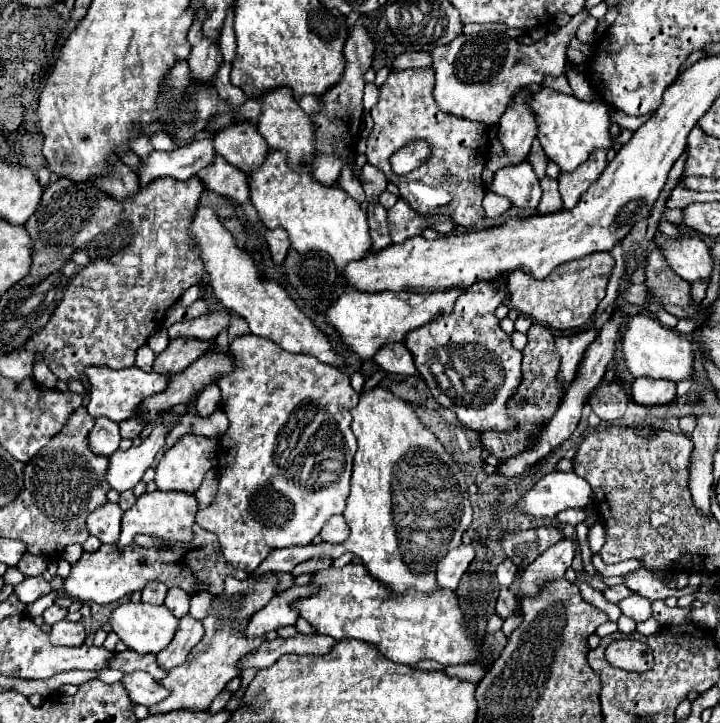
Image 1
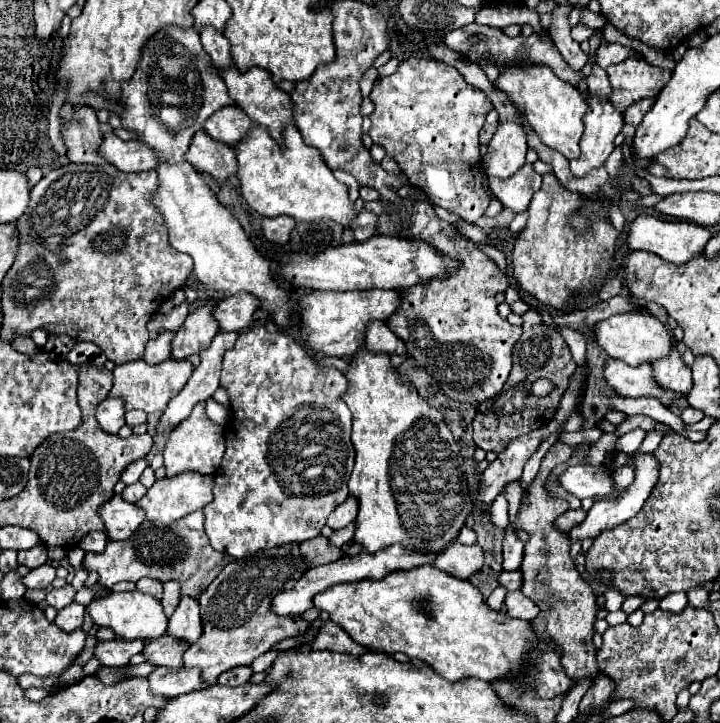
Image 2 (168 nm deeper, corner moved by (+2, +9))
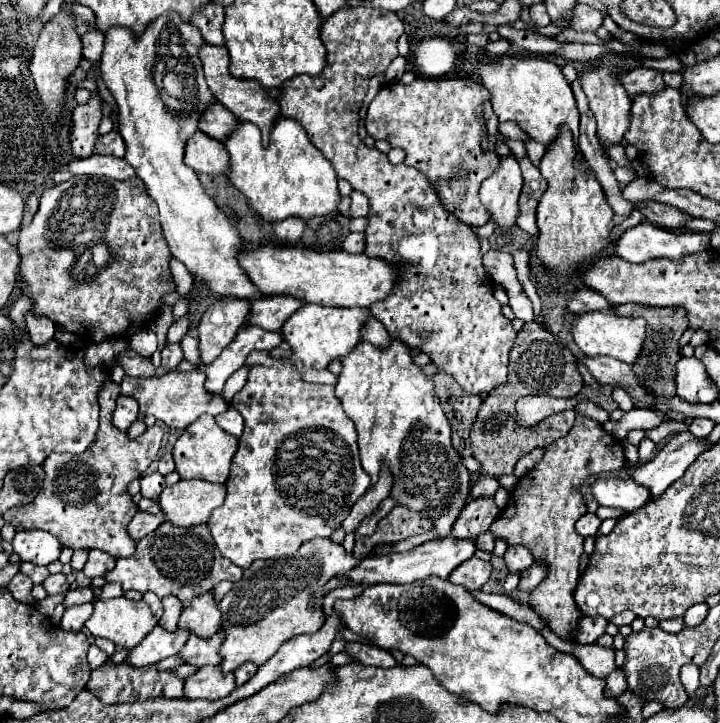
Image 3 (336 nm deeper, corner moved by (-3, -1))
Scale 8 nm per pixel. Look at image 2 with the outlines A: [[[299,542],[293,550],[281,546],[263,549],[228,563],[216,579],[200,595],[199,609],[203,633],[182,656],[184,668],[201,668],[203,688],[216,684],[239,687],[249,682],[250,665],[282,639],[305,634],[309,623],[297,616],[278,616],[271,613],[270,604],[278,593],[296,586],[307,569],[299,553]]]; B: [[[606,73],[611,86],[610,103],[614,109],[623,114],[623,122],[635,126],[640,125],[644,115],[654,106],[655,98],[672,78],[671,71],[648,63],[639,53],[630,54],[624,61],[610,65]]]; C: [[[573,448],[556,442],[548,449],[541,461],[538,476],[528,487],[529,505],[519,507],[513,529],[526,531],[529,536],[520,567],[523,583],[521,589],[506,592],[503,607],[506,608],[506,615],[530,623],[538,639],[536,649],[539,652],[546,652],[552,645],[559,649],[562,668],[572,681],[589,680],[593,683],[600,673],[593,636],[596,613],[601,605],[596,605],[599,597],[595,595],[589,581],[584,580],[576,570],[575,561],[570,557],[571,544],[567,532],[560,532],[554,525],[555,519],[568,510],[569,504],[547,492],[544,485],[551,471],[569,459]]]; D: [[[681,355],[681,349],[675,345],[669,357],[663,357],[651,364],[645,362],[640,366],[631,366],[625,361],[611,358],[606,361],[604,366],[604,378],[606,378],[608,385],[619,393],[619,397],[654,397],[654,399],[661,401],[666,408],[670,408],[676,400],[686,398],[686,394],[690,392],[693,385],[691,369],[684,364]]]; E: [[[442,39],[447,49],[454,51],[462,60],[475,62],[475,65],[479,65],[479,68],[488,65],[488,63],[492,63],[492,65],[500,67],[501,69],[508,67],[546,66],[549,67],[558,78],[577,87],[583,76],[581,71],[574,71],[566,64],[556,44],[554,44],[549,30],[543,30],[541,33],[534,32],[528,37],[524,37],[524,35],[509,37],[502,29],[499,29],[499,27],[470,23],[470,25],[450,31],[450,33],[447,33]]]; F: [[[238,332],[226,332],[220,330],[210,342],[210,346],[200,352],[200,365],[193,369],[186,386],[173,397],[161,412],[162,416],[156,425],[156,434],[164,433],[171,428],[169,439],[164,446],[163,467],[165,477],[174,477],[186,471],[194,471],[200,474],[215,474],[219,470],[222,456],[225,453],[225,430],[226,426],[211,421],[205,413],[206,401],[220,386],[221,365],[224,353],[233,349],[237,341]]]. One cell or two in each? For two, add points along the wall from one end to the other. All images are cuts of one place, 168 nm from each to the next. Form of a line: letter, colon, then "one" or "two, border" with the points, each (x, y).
A: two, border (249, 666), (234, 666), (224, 671), (217, 678), (217, 683)
B: two, border (654, 98), (639, 98), (622, 113)
C: two, border (521, 589), (538, 608), (538, 614), (529, 622)
D: two, border (651, 364), (650, 375), (661, 388), (685, 394)
E: one
F: two, border (205, 401), (201, 400), (185, 418), (171, 428)

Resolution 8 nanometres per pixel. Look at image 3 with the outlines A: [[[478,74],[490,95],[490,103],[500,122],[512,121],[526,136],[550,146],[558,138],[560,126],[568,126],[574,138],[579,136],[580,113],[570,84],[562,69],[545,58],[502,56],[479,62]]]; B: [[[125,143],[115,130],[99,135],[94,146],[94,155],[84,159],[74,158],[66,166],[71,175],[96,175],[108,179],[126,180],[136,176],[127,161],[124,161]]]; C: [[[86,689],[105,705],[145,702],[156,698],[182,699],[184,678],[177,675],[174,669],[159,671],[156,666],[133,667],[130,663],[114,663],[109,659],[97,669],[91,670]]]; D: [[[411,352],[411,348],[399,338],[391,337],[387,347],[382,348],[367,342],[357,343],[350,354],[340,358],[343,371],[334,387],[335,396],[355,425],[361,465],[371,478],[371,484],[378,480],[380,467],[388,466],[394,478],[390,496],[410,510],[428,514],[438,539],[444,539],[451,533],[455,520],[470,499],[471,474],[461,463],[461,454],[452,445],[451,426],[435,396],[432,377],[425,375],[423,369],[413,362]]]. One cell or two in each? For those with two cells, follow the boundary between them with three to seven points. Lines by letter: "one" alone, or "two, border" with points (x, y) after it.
A: one
B: two, border (94, 154), (109, 155), (123, 158)
C: one
D: one

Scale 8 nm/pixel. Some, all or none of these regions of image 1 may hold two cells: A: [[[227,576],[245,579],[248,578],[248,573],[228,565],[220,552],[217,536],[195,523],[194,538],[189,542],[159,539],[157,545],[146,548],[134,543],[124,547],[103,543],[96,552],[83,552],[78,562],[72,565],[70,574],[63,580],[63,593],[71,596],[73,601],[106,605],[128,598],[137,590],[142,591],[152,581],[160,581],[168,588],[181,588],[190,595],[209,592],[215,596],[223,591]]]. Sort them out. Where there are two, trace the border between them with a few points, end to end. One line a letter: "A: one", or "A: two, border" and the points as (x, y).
A: one

